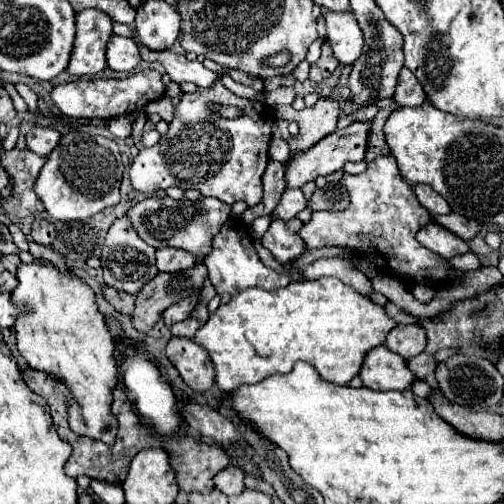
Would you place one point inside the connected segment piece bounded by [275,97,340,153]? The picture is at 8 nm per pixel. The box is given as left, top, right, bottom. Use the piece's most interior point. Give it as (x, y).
(316, 122)

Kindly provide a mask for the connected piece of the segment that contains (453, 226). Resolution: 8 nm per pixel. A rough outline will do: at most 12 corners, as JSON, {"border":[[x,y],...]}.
{"border":[[458,213],[436,215],[432,221],[464,241],[480,231],[474,219]]}

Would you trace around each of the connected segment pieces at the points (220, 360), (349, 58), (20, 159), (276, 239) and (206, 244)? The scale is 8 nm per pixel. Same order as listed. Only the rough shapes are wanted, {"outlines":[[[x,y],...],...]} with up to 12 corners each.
{"outlines":[[[338,279],[240,291],[196,331],[224,393],[358,375],[396,323]],[[326,13],[334,57],[354,65],[364,35],[352,13]],[[26,149],[2,153],[14,177],[14,195],[2,201],[6,215],[44,211],[34,183],[44,157]],[[272,217],[260,241],[284,265],[306,249],[302,221]],[[148,197],[128,213],[152,247],[204,259],[232,205]]]}

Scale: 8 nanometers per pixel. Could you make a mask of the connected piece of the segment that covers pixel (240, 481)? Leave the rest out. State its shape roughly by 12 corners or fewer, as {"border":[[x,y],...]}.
{"border":[[226,467],[214,477],[224,495],[238,495],[244,489],[244,473]]}

